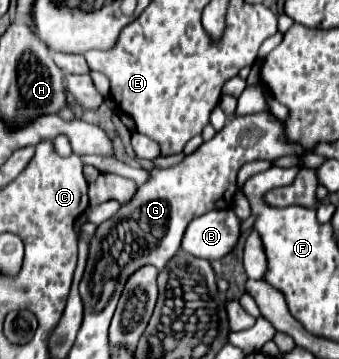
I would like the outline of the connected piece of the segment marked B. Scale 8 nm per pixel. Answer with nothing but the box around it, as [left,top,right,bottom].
[182,208,240,260]

